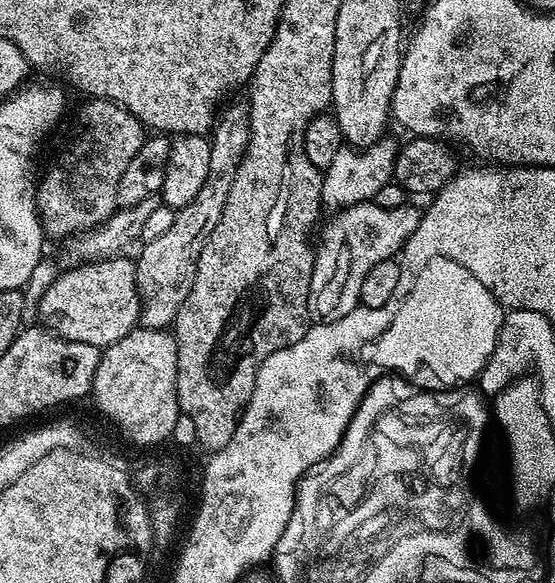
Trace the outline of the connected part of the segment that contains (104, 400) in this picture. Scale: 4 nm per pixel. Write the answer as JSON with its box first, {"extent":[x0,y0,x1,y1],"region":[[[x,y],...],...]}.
{"extent":[90,326,182,444],"region":[[[137,326],[130,334],[126,334],[126,338],[103,349],[90,396],[91,399],[96,399],[101,414],[109,416],[134,443],[160,444],[173,435],[175,424],[182,415],[178,400],[177,378],[178,346],[175,335],[168,330]]]}

